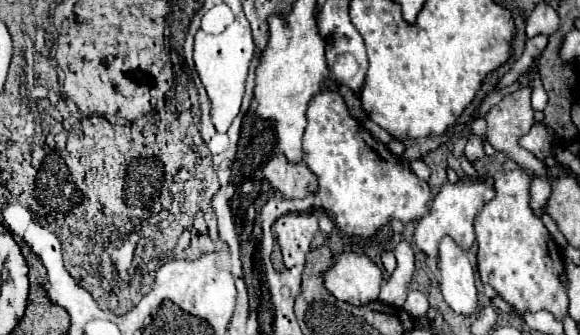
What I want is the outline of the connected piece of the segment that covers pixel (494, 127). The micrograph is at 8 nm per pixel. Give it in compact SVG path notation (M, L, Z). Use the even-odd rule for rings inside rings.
M520 88L516 92L516 96L506 96L500 104L492 106L490 112L486 114L486 122L488 122L488 132L486 132L486 140L500 152L504 152L508 158L512 158L514 162L518 162L522 168L530 168L534 170L534 174L544 174L546 166L534 158L534 154L530 154L528 150L518 146L520 136L524 136L532 124L534 124L534 110L530 106L530 88Z

